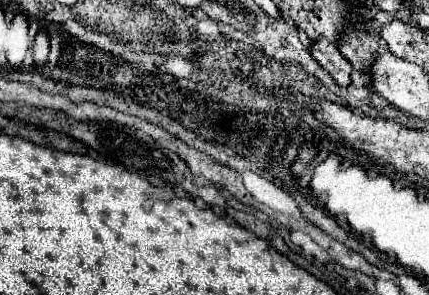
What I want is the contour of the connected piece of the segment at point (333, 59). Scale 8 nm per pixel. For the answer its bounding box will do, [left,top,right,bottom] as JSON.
[310,37,352,87]

